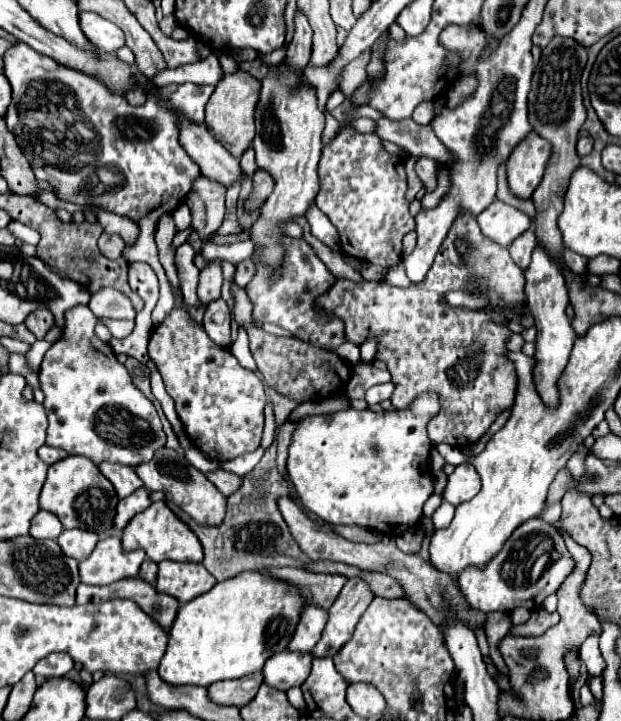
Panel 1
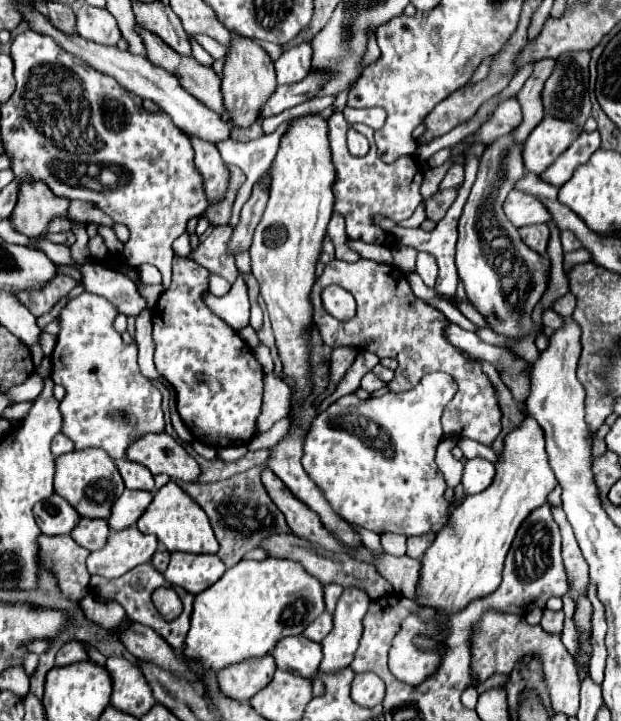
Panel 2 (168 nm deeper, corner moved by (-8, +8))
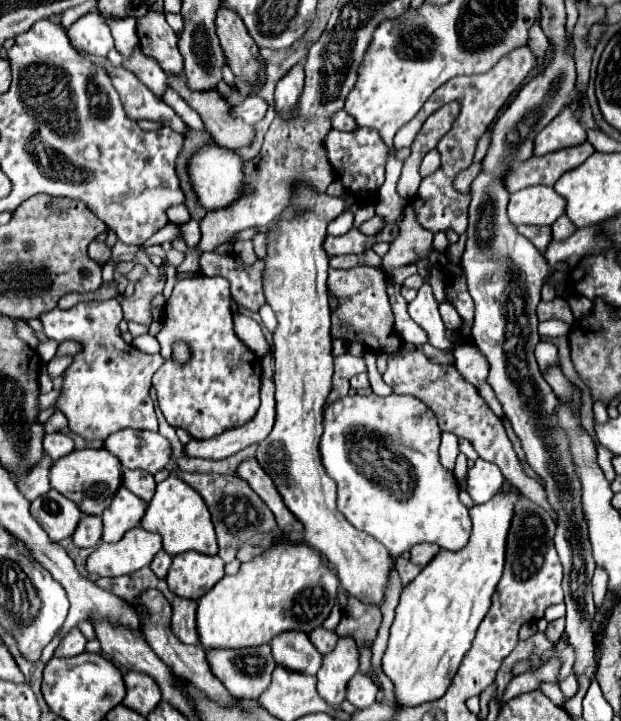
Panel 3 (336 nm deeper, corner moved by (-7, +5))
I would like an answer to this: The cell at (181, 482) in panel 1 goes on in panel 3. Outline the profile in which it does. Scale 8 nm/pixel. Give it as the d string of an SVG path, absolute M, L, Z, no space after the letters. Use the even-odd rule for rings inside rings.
M128 428L124 432L116 432L108 436L104 448L108 448L124 468L140 468L150 474L166 468L172 458L170 442L162 434L146 430L140 432Z

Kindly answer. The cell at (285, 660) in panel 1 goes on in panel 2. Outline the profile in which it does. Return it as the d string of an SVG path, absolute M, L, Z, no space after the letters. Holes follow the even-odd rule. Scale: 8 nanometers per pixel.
M305 635L285 637L285 641L277 643L277 649L271 653L275 663L283 671L297 673L301 677L313 679L317 675L317 667L321 663L321 645L309 641Z

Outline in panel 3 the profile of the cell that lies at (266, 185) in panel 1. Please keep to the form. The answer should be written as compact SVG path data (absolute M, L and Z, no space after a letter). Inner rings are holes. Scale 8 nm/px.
M256 232L252 238L252 244L258 258L264 259L266 257L266 235L262 232Z

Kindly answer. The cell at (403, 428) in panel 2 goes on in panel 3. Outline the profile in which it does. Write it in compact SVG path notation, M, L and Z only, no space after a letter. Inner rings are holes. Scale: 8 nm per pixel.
M390 394L386 398L380 396L344 396L330 404L324 410L324 434L320 438L320 458L326 474L338 486L338 510L344 518L358 530L374 536L382 542L392 556L400 556L404 550L410 550L420 542L434 542L448 550L460 550L466 546L472 530L468 508L458 500L458 484L452 472L442 468L438 462L438 446L440 446L440 428L436 424L436 416L432 410L420 402L416 396L398 396ZM362 472L410 472L410 488L400 496L384 484L382 478L372 480Z

